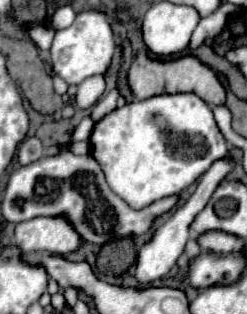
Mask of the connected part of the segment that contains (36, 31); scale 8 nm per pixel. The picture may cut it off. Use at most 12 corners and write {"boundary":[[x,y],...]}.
{"boundary":[[39,25],[29,27],[27,35],[39,49],[49,49],[55,31]]}

